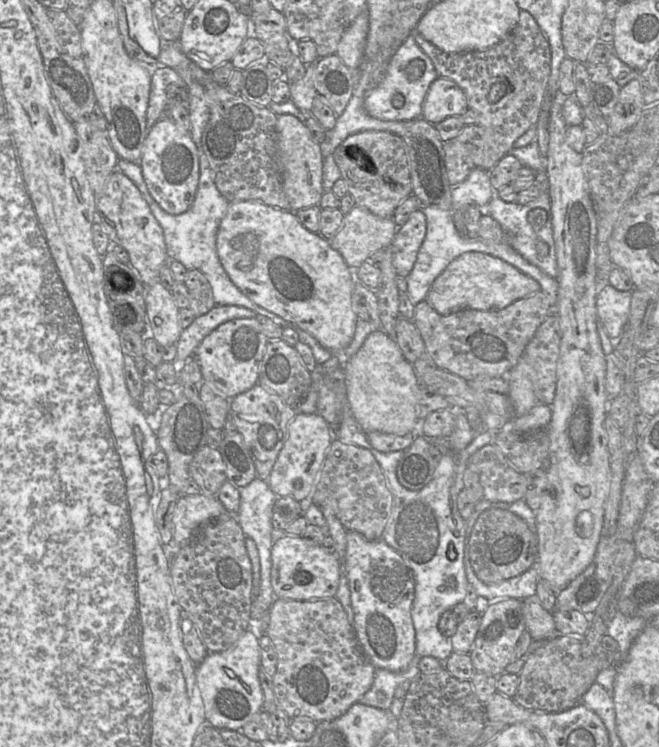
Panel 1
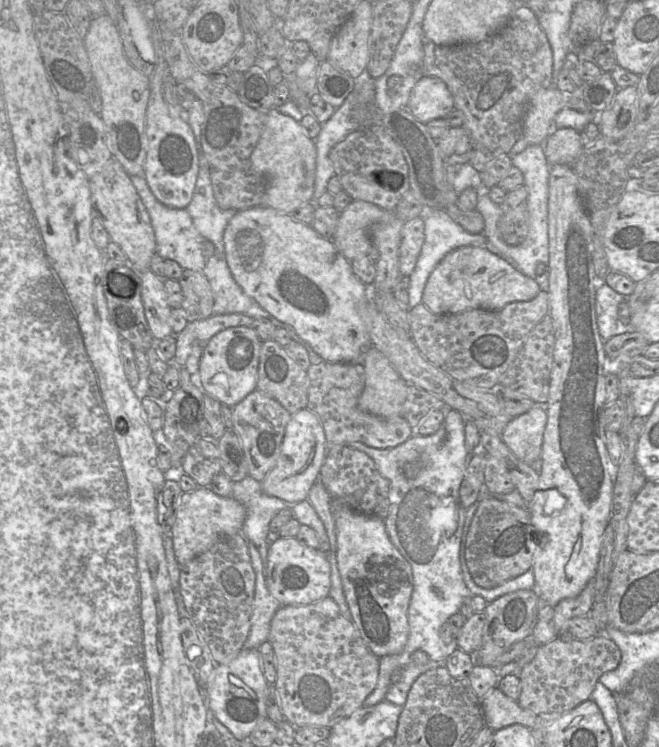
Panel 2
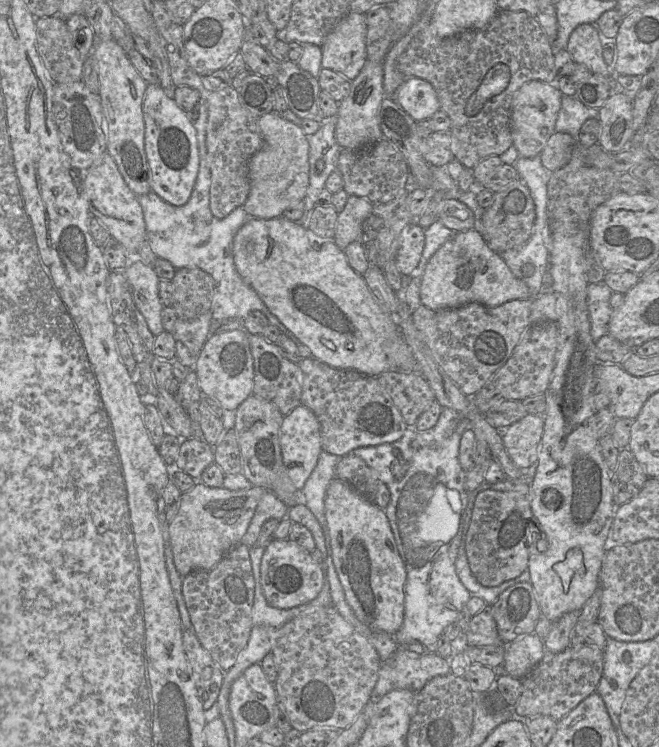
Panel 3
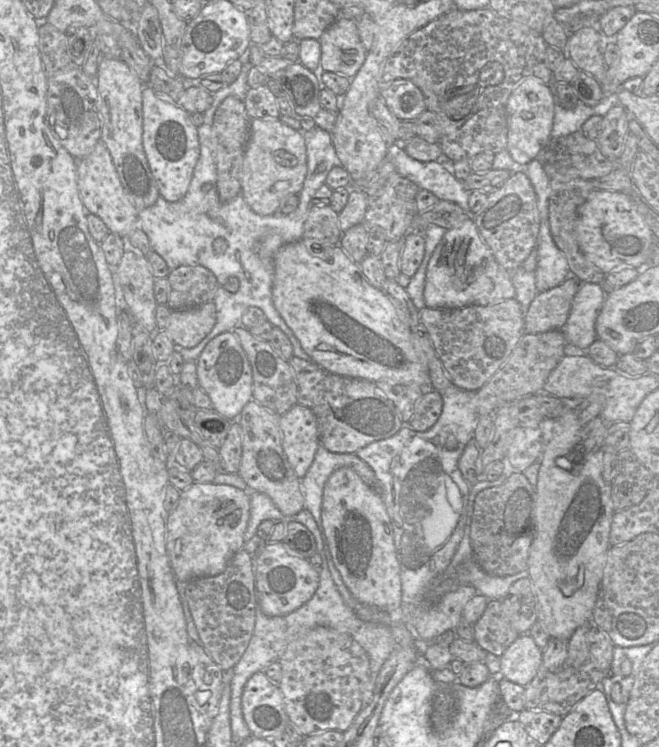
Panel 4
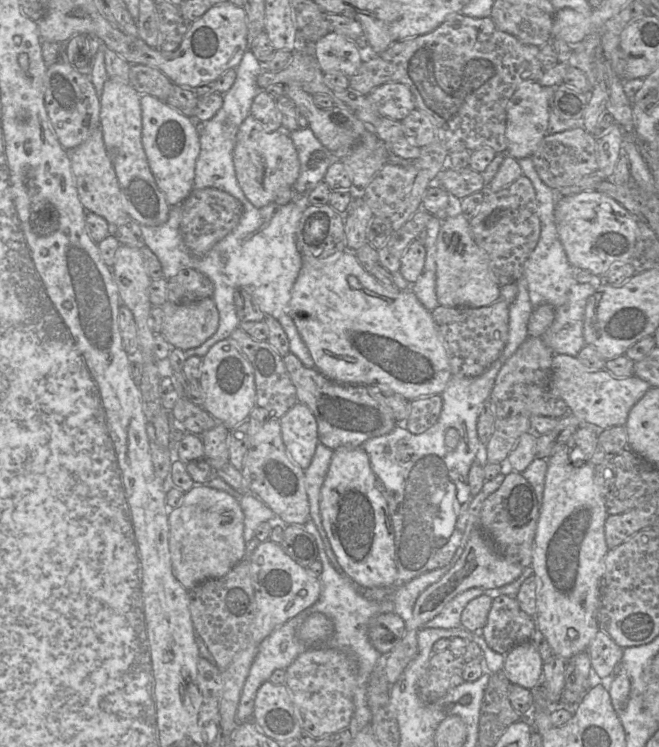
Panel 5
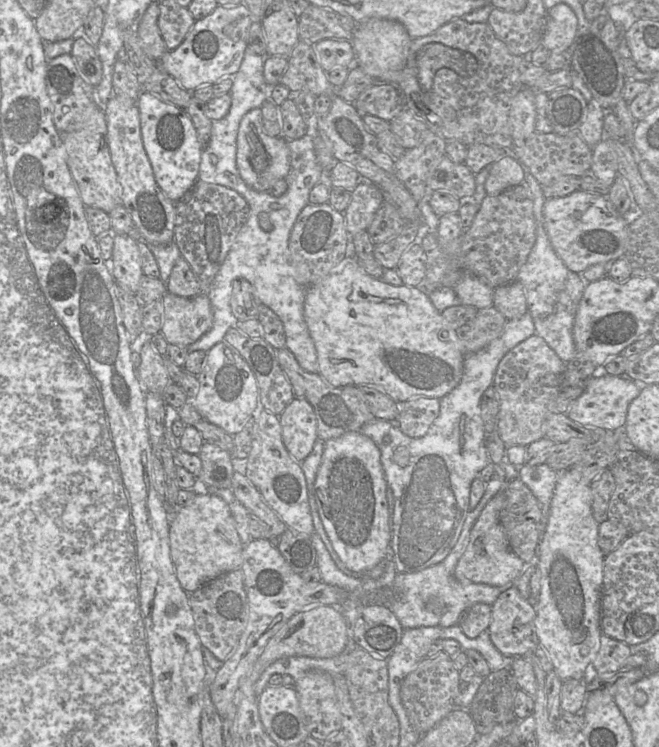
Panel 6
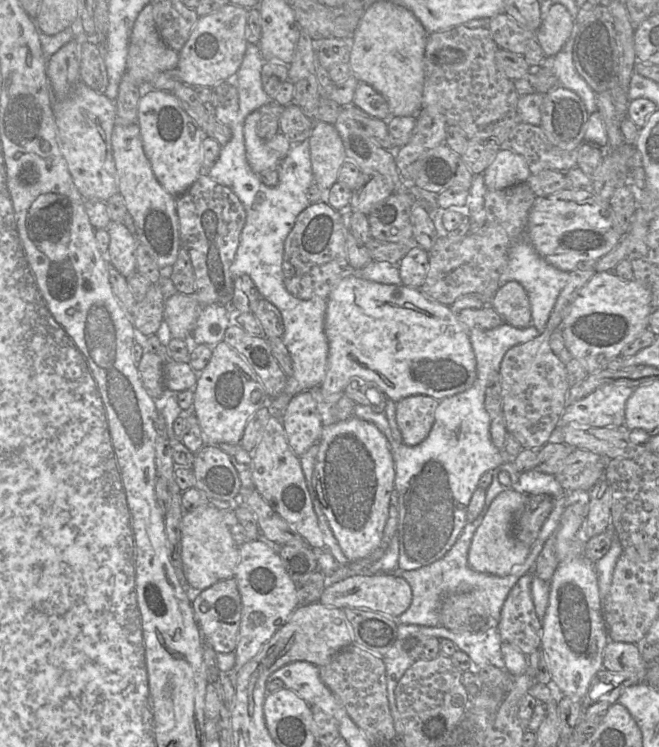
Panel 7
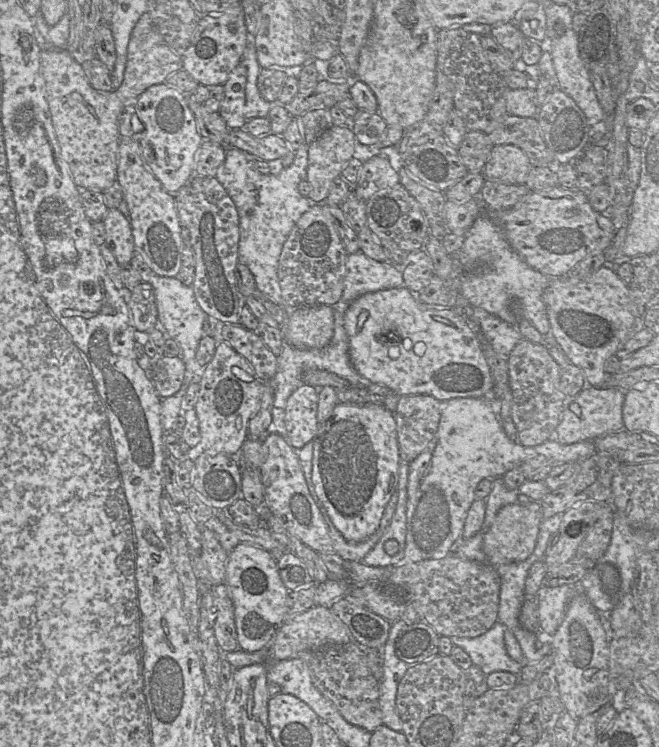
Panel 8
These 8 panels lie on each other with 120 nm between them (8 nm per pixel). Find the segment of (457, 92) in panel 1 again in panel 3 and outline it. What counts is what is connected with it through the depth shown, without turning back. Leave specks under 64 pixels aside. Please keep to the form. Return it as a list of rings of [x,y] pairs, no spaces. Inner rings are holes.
[[[407,77],[393,98],[415,121],[427,120],[440,109],[434,87],[418,77]]]

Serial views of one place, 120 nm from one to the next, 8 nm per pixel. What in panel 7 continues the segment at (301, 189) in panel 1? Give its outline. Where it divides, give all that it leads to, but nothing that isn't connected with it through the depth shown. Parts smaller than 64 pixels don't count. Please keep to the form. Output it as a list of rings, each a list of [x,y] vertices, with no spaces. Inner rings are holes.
[[[271,101],[251,112],[245,119],[243,131],[246,158],[249,166],[256,174],[265,170],[277,169],[278,171],[278,164],[282,159],[266,147],[265,141],[268,140],[262,140],[256,130],[262,116],[273,115],[279,118],[284,107]]]

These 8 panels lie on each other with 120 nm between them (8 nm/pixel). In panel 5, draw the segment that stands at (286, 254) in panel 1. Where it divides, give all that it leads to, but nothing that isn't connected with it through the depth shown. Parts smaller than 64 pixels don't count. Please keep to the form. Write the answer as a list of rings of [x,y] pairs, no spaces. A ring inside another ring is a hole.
[[[346,249],[341,252],[336,252],[327,258],[317,259],[314,257],[301,257],[302,266],[291,289],[291,297],[289,301],[289,315],[292,318],[297,331],[306,345],[314,365],[321,374],[328,379],[352,385],[380,385],[384,386],[396,394],[399,394],[408,401],[412,401],[422,397],[430,397],[433,395],[441,395],[447,383],[452,377],[447,353],[444,343],[439,335],[437,326],[432,318],[431,312],[428,311],[418,300],[411,289],[398,290],[387,289],[370,273],[366,272],[360,265],[355,252]],[[355,276],[362,285],[361,289],[352,289],[348,284],[348,277]]]

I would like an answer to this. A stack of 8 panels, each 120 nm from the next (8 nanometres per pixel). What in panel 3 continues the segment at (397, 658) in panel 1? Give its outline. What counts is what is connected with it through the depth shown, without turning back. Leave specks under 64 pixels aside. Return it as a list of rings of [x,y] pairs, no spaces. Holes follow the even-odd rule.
[[[335,477],[326,490],[325,518],[333,563],[347,603],[372,631],[394,635],[404,620],[406,569],[385,511]]]

